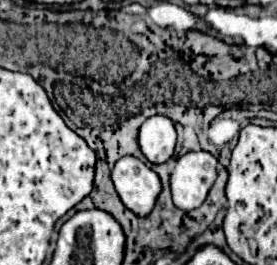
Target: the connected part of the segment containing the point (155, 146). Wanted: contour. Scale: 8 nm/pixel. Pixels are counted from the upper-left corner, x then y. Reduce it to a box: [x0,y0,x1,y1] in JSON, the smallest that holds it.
[139,115,175,163]

